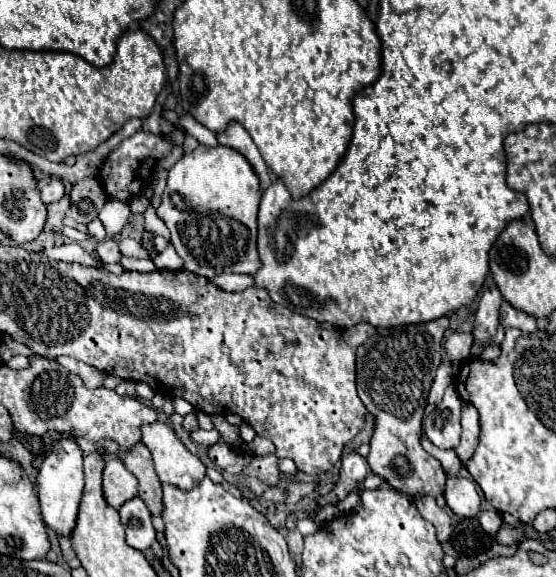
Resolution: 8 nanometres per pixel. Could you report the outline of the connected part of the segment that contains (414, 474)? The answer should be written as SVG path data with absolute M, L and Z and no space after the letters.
M447 316L423 324L379 328L377 334L357 350L357 392L375 418L367 462L371 472L383 476L395 490L409 496L439 496L445 490L447 476L439 460L429 456L421 446L421 420L435 372L441 364L443 336L447 328Z

